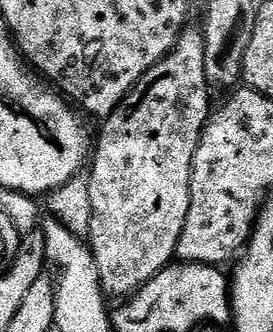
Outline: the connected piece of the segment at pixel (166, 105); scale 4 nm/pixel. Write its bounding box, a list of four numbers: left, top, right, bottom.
[88,25,212,301]

